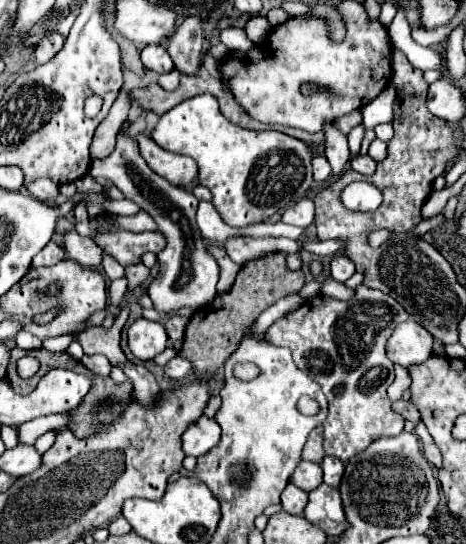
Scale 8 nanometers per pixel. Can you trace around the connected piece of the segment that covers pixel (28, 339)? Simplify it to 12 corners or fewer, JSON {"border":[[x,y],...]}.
{"border":[[29,332],[16,335],[17,347],[40,349],[42,342]]}

